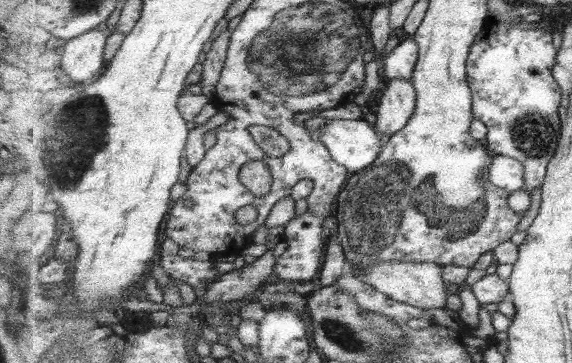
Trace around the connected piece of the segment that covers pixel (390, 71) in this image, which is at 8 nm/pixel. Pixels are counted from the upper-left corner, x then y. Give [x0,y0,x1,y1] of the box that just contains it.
[380,37,420,80]

